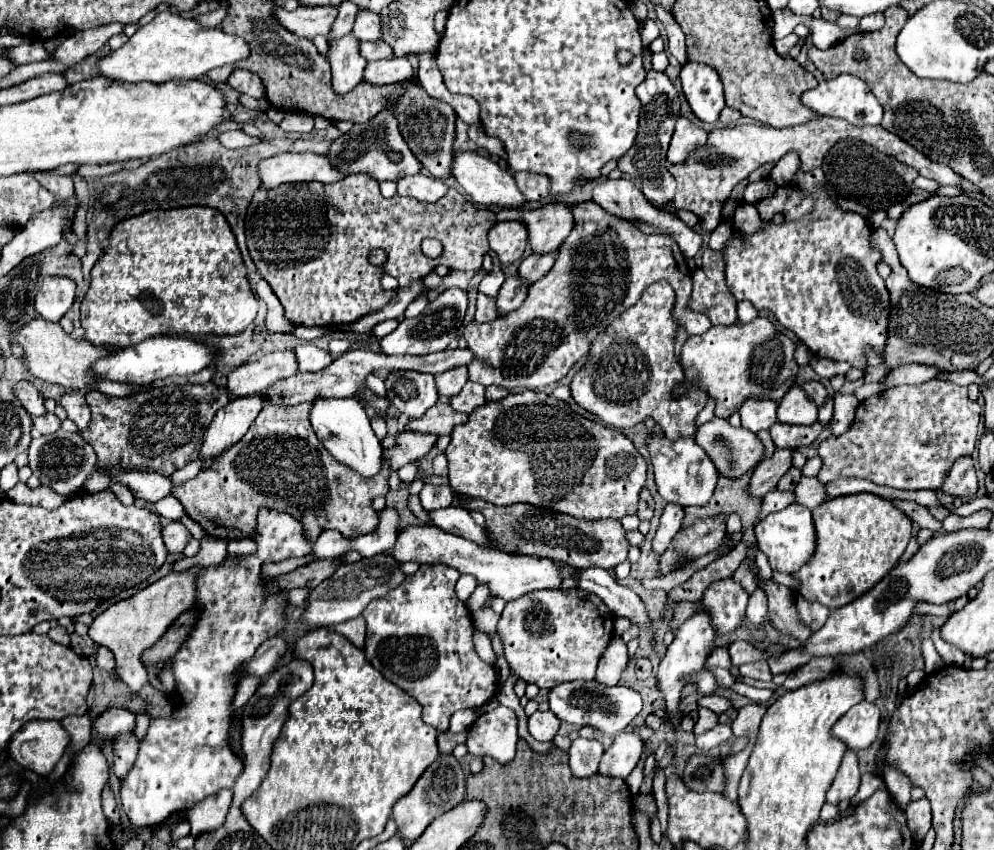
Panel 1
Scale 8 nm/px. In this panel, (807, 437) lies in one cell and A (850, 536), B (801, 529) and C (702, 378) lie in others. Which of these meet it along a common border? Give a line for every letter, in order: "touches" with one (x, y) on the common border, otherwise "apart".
A: apart
B: apart
C: apart

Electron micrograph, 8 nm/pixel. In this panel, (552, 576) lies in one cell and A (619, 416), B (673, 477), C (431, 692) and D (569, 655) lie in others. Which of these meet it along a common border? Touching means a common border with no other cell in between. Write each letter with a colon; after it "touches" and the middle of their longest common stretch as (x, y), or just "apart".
A: apart
B: apart
C: touches (443, 564)
D: touches (531, 591)

